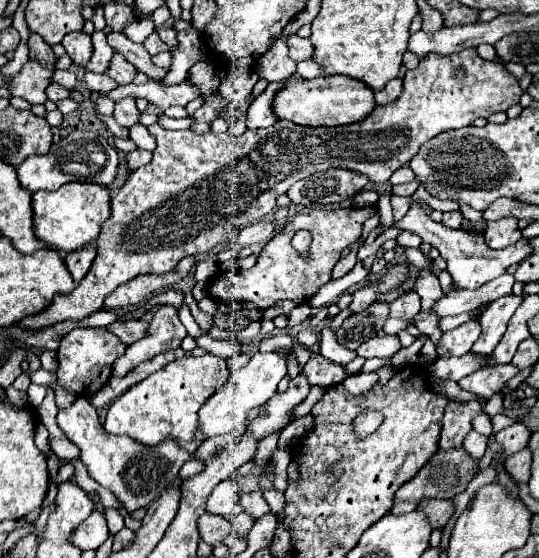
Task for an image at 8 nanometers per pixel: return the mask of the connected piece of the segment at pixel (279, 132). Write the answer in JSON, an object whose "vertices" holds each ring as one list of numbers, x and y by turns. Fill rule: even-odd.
{"vertices":[[467,48,467,50,461,50,461,52,449,54,449,56,437,56,437,54,433,54,431,58,421,60,421,64,419,64,415,70,407,70,407,74,403,76,403,94,401,94,395,102,391,102,391,104,387,104,387,106,375,106,373,112,371,112,367,118,363,118,361,122,355,122,355,124,347,124,347,126,337,126,337,128,307,128,307,126,295,126,293,122,287,122,287,120,277,120,271,128,263,128,263,130,245,130,243,136,233,138,229,132,225,132,225,134,207,132,207,134,201,134,201,136,199,136,199,134,195,134,195,132,191,132,191,130,173,132,173,130,161,128,159,124,153,124,153,126,149,126,149,134,157,140,157,148,153,150,153,158,151,158,151,162,149,162,147,166,141,166,139,170,135,170,135,172,127,178,127,182,123,184,123,188,113,196,113,200,111,200,111,216,109,216,109,220,103,222,103,228,101,228,101,232,99,232,99,236,97,236,97,258,95,258,91,270,87,272,87,276,77,284,77,288,75,288,69,296,55,296,53,304,51,304,47,310,43,310,43,312,37,314,37,316,25,318,25,320,23,320,21,324,17,324,17,326,39,330,39,328,43,328,43,326,51,326,53,322,63,322,63,320,71,320,71,318,85,318,87,314,93,314,93,312,101,310,103,298,105,298,107,294,111,294,111,290,115,290,119,284,123,284,123,282,135,278,137,274,165,274,165,272,173,270,181,258,185,258,185,256,197,256,197,254,205,254,205,252,213,250,217,244,225,242,231,232,239,230,239,226,255,224,257,220,267,218,267,216,275,210,275,200,277,200,277,196,279,196,279,194,285,194,291,184,295,184,299,178,305,178,307,174,323,172,323,170,327,170,327,168,347,168,347,170,355,170,355,172,365,174,371,182,387,182,387,180,391,178,391,174,393,174,397,168,405,166,405,164,419,152,419,148,421,148,423,142,431,140,433,136,437,136,437,134,441,134,441,132,445,132,445,130,471,126,477,118,489,118,493,112,505,112,509,106,513,106,513,104,519,102,521,94,523,94,523,90,521,90,521,86,519,86,519,78,515,78,513,74,509,74,501,62,487,62,487,60,483,60,483,58,477,54,475,48],[399,132,401,132,401,136,403,136,403,140,405,140,405,144,403,144,401,148,399,148]]}

